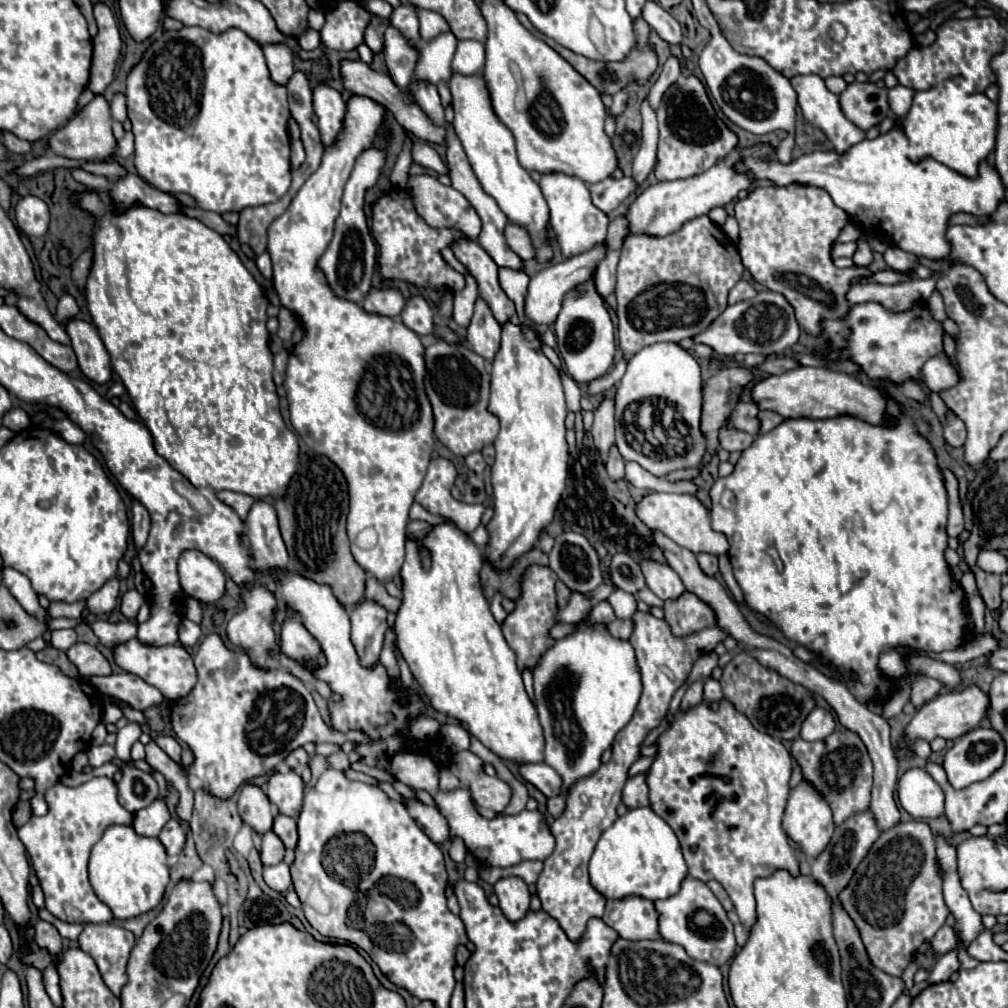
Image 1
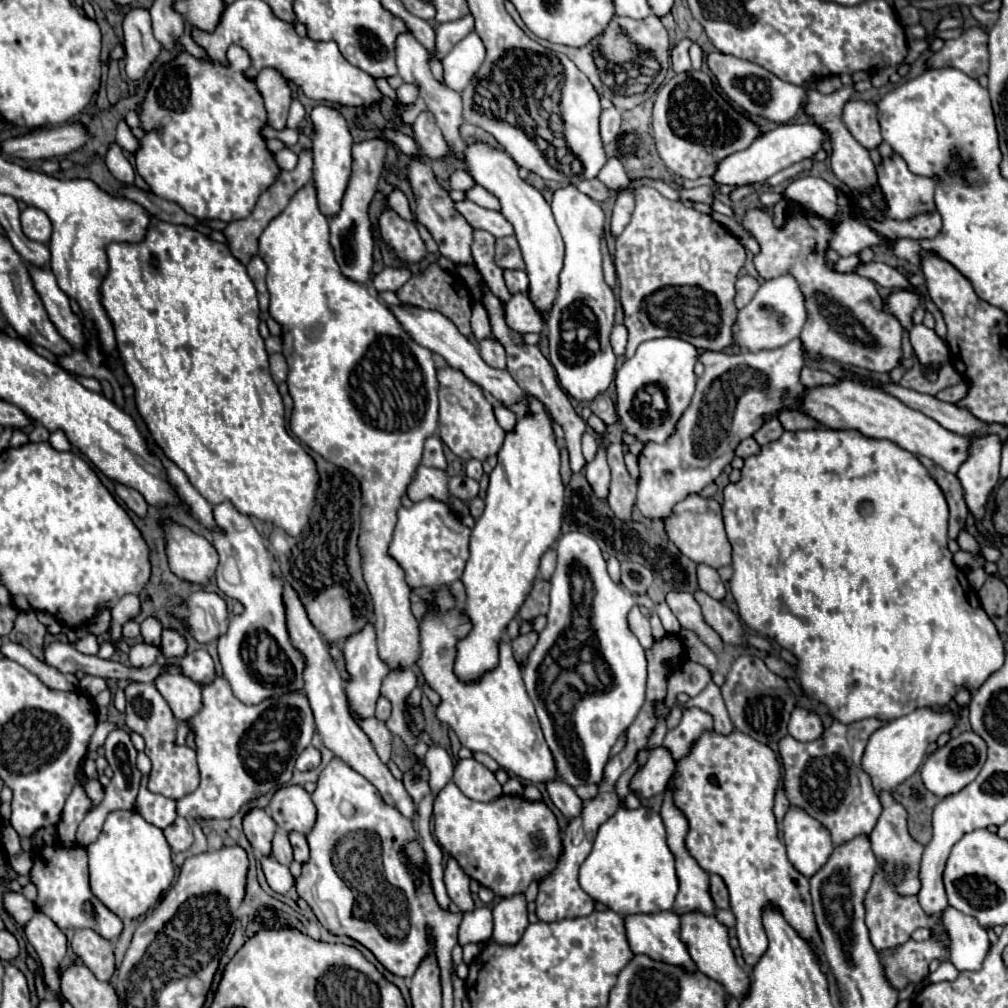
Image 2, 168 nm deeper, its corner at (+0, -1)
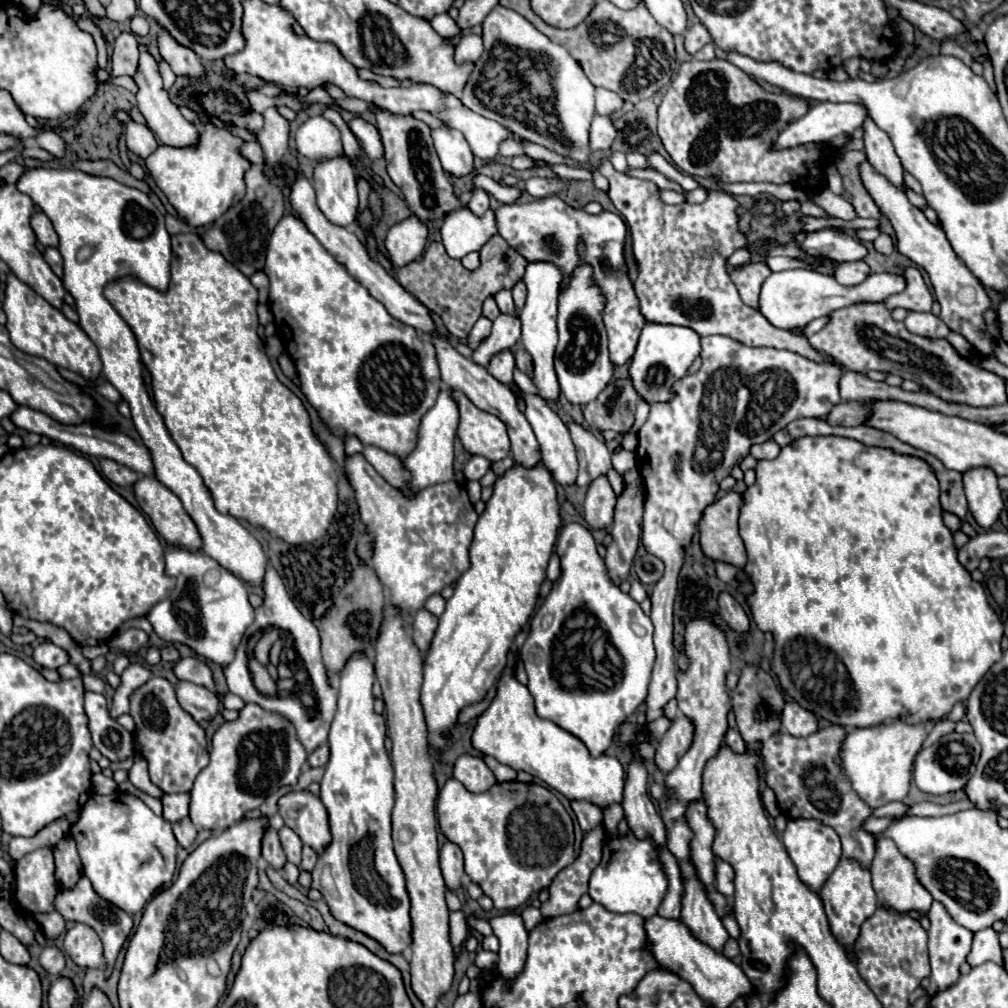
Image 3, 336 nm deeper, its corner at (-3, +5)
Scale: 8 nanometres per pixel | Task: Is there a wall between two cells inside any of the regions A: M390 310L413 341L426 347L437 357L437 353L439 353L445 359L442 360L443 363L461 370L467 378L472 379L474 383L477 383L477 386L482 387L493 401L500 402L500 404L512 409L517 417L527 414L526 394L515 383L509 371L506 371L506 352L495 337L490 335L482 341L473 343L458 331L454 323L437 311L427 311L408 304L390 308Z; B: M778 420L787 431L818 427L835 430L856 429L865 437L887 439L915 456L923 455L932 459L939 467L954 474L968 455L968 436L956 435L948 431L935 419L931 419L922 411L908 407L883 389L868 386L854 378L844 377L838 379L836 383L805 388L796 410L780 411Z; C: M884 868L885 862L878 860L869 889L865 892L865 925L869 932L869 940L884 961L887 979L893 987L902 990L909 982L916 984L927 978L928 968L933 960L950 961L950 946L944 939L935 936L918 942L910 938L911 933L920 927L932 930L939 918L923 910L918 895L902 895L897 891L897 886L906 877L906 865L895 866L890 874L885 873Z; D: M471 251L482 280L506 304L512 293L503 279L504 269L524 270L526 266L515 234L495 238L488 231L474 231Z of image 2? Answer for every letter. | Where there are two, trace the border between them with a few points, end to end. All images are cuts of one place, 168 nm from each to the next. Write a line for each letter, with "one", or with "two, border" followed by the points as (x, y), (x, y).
A: two, border (476, 343), (478, 354), (488, 364), (505, 369)
B: two, border (795, 410), (807, 414), (819, 426)
C: two, border (909, 937), (906, 942), (895, 949), (886, 949), (878, 952)
D: two, border (496, 238), (494, 258), (503, 270)

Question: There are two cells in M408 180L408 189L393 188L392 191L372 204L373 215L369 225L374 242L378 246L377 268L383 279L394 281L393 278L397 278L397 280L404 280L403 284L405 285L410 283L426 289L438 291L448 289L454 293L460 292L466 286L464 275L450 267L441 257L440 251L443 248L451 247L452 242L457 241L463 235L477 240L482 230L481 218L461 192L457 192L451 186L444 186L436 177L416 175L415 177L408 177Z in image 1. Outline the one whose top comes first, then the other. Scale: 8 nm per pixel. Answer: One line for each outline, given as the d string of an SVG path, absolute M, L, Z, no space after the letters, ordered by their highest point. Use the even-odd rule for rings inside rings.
M416 175L415 177L408 177L408 180L408 192L413 200L415 211L421 215L428 226L437 229L460 230L464 236L477 240L482 230L482 221L475 208L471 206L461 192L457 192L451 186L444 186L436 177L433 178L430 175Z
M393 188L372 205L370 232L378 246L377 268L383 279L394 281L393 278L397 278L397 280L404 280L405 285L410 283L417 287L438 291L448 289L454 293L465 288L464 275L450 267L440 253L443 248L451 247L453 241L463 236L460 230L428 226L421 215L415 211L408 189Z

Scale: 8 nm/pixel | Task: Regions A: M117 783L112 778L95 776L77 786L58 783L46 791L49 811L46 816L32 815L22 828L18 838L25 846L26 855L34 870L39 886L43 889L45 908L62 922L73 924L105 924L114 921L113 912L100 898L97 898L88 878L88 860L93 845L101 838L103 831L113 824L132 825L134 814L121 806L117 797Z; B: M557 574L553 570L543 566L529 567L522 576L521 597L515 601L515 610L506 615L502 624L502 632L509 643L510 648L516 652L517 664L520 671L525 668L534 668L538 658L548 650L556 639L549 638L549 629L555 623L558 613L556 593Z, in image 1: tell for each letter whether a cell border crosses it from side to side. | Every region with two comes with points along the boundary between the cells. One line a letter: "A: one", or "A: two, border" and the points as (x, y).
A: one
B: one

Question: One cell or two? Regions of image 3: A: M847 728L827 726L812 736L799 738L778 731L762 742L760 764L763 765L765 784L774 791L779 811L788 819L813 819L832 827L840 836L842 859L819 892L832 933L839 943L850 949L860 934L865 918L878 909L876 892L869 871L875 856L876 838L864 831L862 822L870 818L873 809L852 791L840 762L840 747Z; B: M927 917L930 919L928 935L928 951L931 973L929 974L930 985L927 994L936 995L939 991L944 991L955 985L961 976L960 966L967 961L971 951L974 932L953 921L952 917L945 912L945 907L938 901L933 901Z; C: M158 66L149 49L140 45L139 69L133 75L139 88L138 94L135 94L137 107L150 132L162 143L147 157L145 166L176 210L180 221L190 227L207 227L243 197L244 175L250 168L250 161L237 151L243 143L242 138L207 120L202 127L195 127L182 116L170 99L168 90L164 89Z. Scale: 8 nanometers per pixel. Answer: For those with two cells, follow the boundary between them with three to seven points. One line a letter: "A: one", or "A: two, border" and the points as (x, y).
A: two, border (842, 858), (853, 859), (861, 867), (868, 870)
B: one
C: two, border (200, 127), (198, 144), (195, 147), (161, 145)

